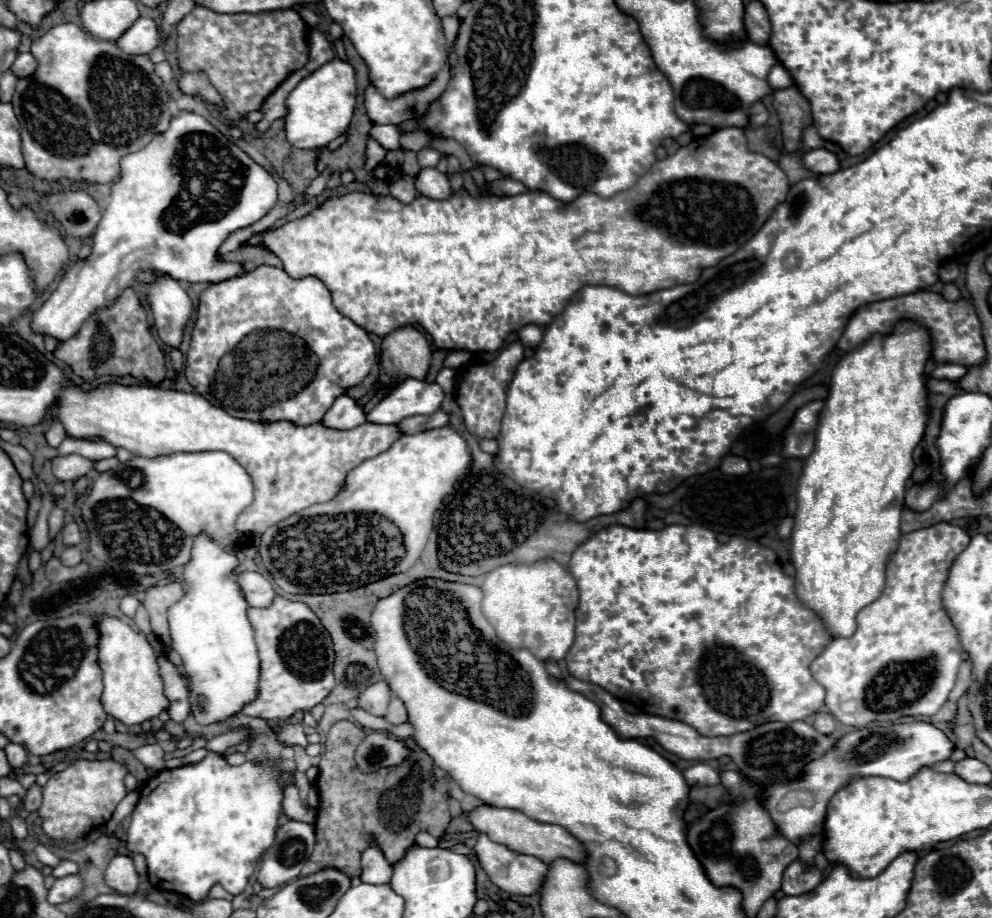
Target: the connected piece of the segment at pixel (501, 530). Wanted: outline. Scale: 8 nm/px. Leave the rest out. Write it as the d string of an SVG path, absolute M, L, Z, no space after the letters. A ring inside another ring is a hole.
M445 396L443 410L449 416L449 424L467 440L469 450L473 454L471 472L465 476L461 488L457 488L451 502L445 504L441 512L437 554L439 554L439 564L447 572L481 576L501 564L531 564L533 560L541 560L541 556L553 556L559 564L567 566L571 556L571 532L573 532L573 548L577 548L581 540L587 540L589 536L593 536L593 532L599 532L609 524L623 524L629 528L645 526L647 506L641 498L633 500L627 508L615 514L597 516L589 520L589 532L587 532L587 522L571 524L567 514L563 514L557 508L553 498L517 486L511 478L507 478L495 468L495 456L485 454L479 448L479 442L473 440L473 436L469 436L469 432L465 430L461 420L461 410L457 408L453 396Z

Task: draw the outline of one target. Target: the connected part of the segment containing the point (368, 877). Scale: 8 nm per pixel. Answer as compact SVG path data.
M369 846L361 856L361 882L367 884L389 884L393 876L393 866L381 856L381 850L377 846Z

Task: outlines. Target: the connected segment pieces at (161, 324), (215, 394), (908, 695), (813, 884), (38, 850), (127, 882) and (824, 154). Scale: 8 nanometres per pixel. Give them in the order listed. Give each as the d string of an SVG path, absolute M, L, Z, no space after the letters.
M157 278L151 284L139 286L147 296L155 318L155 330L163 344L179 348L183 342L183 330L191 318L193 304L185 286L171 278Z
M259 266L241 276L209 284L201 294L185 376L205 400L225 408L235 418L253 422L287 420L309 426L321 422L333 400L357 386L373 364L375 346L367 332L335 310L331 292L321 280L315 276L293 280L281 268Z
M939 522L901 536L897 552L887 564L887 584L881 596L857 614L857 630L849 638L831 638L823 652L811 662L813 678L825 688L829 712L843 724L863 728L871 722L893 722L903 716L933 716L945 702L955 684L963 648L957 628L947 616L941 592L949 578L953 560L967 548L969 534L949 522Z
M799 860L791 862L783 872L783 886L781 890L787 896L801 896L811 890L815 890L823 880L821 870L817 868L805 868Z
M38 844L33 852L34 856L43 864L54 868L60 862L60 859L45 845Z
M113 856L105 870L105 884L121 894L133 894L139 886L139 874L129 856Z
M815 148L815 150L803 152L801 162L813 174L829 174L829 172L837 172L837 168L839 168L837 156L825 148Z

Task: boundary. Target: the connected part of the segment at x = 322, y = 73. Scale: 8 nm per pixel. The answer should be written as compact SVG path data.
M339 58L327 62L317 72L299 82L299 86L285 100L285 132L287 140L295 148L321 148L331 140L339 138L351 118L355 108L355 70L351 64L341 62Z

